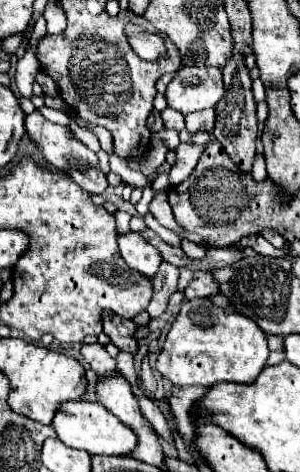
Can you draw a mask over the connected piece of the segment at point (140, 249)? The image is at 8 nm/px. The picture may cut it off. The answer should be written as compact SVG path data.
M129 232L127 236L121 236L119 250L129 268L137 270L145 278L155 278L163 258L155 246L151 246L147 240L141 238L141 234Z

